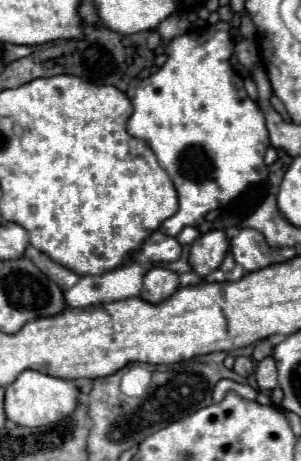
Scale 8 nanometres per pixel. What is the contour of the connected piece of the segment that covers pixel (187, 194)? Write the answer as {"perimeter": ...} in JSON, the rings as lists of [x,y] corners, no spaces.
{"perimeter":[[[220,20],[218,24],[208,26],[204,32],[188,32],[188,34],[182,34],[182,36],[174,38],[174,40],[168,44],[168,48],[166,48],[166,54],[168,54],[166,64],[164,64],[158,72],[154,72],[152,76],[148,76],[148,78],[144,78],[144,80],[142,80],[142,78],[134,78],[134,80],[128,84],[126,94],[128,94],[128,98],[132,100],[132,106],[134,106],[134,112],[132,112],[132,116],[128,118],[128,132],[130,132],[132,136],[136,136],[136,138],[142,138],[142,140],[152,148],[152,152],[154,152],[156,158],[158,158],[158,164],[168,172],[168,176],[170,176],[170,180],[174,182],[176,192],[178,192],[178,202],[180,202],[178,212],[176,212],[174,216],[170,216],[168,220],[164,220],[162,226],[160,226],[160,232],[166,234],[166,236],[176,236],[176,234],[178,234],[182,228],[186,228],[186,226],[198,226],[198,224],[202,222],[202,218],[204,218],[208,212],[216,210],[218,206],[228,204],[230,200],[234,200],[236,196],[240,196],[250,184],[256,184],[256,182],[262,182],[262,180],[268,178],[268,166],[264,164],[264,154],[266,154],[270,142],[268,142],[268,132],[266,132],[266,124],[264,124],[264,112],[262,112],[262,108],[260,108],[258,102],[254,102],[254,100],[248,98],[248,94],[246,94],[246,90],[244,90],[242,78],[240,78],[240,76],[234,72],[234,68],[230,66],[232,48],[234,48],[234,40],[232,40],[232,36],[230,36],[230,28],[228,28],[226,22]]]}

